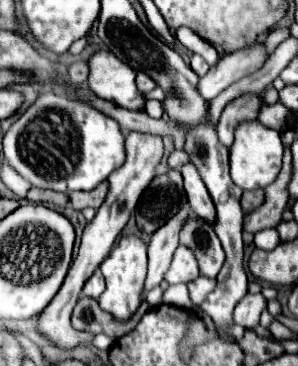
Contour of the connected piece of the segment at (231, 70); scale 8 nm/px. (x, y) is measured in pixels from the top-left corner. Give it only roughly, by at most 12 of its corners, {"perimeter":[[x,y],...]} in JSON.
{"perimeter":[[260,42],[230,52],[200,78],[196,90],[210,102],[264,64]]}

